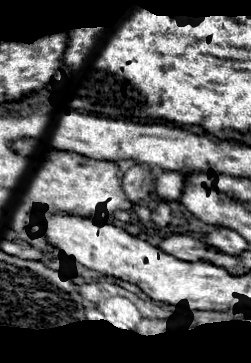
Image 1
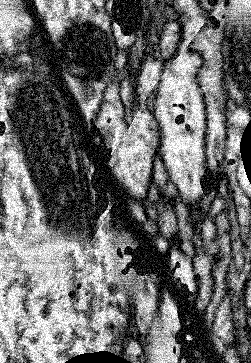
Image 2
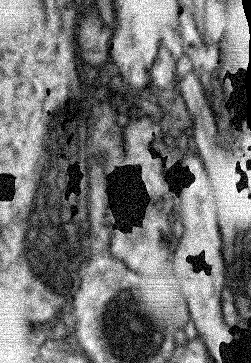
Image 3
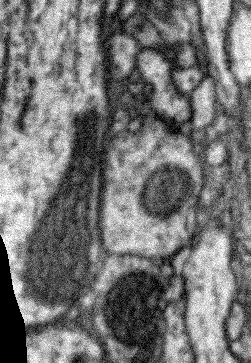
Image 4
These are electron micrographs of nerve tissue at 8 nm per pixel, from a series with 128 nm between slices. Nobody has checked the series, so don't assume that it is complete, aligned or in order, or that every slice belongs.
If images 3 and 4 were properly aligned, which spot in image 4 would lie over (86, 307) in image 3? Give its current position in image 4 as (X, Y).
(97, 286)

